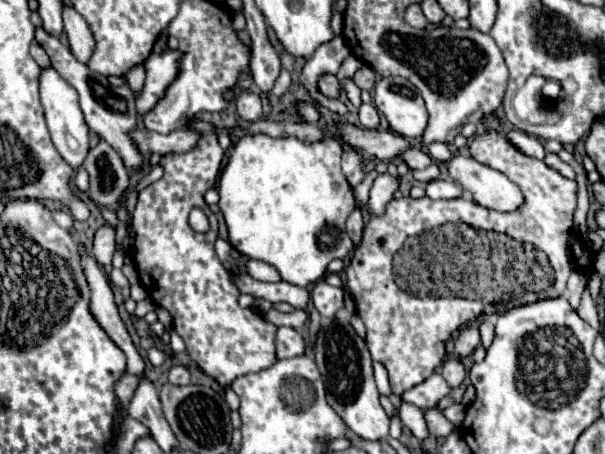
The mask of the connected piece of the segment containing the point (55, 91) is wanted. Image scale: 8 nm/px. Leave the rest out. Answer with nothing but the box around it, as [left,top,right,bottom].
[40,67,88,169]

